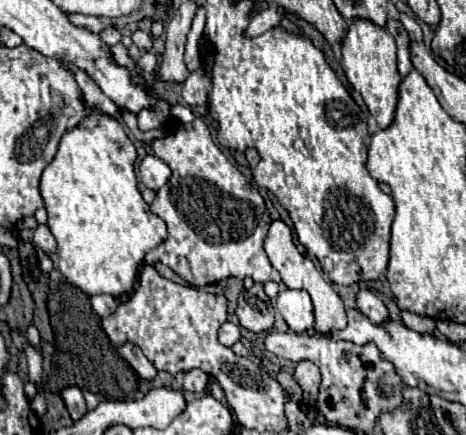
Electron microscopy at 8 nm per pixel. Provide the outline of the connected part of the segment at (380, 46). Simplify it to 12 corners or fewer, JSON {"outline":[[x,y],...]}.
{"outline":[[354,18],[342,70],[380,128],[394,120],[396,42]]}

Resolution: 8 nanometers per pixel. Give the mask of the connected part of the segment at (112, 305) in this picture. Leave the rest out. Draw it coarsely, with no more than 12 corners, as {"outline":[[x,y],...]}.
{"outline":[[110,294],[90,298],[98,316],[108,316],[116,310],[116,298]]}

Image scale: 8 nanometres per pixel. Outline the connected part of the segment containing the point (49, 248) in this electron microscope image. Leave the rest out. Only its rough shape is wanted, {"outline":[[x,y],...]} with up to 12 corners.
{"outline":[[48,226],[34,230],[34,244],[48,256],[56,252],[56,240]]}

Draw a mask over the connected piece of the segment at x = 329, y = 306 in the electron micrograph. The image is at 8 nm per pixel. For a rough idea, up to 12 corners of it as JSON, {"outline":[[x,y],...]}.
{"outline":[[284,222],[264,250],[288,288],[306,290],[316,334],[346,328],[340,296],[302,256]]}

